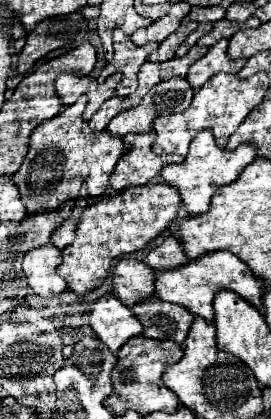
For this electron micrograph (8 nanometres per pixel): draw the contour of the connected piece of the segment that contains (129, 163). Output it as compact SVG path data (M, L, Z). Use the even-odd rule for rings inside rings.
M154 132L134 136L130 150L118 160L118 164L110 176L110 186L116 192L122 192L130 186L144 186L144 184L152 182L164 166L174 164L174 162L176 164L184 162L184 158L178 154L166 154L166 156L154 154L152 152L152 144L154 144L152 134Z

